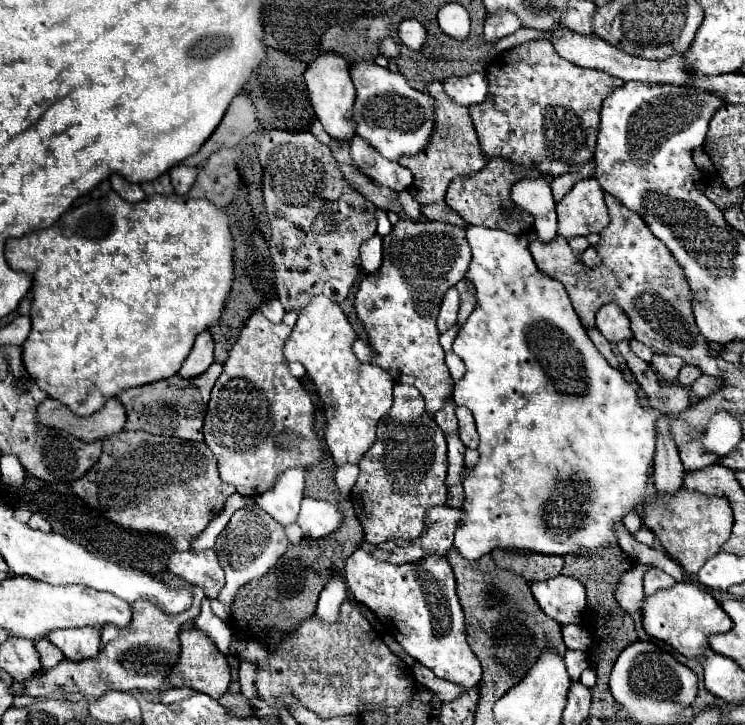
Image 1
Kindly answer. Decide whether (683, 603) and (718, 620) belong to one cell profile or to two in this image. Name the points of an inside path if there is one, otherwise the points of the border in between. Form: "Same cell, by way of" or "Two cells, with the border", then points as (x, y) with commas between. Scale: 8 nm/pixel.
Same cell, by way of (701, 610)

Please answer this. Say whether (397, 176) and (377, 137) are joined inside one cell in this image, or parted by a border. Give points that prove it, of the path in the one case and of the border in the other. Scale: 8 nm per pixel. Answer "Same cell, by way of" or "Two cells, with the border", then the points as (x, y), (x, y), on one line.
Two cells, with the border (355, 135), (369, 143), (370, 147), (375, 148), (383, 158), (397, 161)

